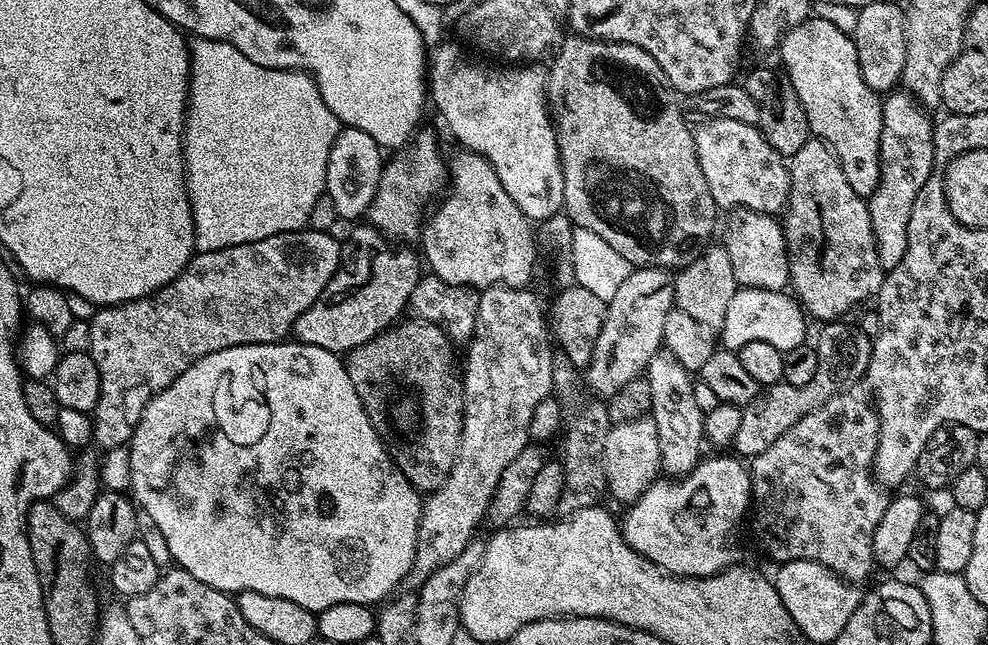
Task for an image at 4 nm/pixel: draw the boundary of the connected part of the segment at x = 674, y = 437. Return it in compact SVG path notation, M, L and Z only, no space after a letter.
M667 350L657 352L654 358L650 358L646 369L646 379L650 382L650 402L652 403L651 418L654 426L658 426L658 450L660 451L660 466L663 475L668 478L686 476L696 469L696 465L702 459L700 451L706 448L704 438L704 412L698 410L694 399L694 376L678 362L678 358Z

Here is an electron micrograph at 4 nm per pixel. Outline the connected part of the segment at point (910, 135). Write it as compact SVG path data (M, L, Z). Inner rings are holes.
M893 90L882 100L882 138L880 139L880 181L867 197L870 210L870 226L874 228L874 242L878 246L878 262L891 270L906 258L906 230L910 226L910 210L914 210L914 198L926 178L930 178L936 164L934 150L933 117L928 117L924 105L906 90Z

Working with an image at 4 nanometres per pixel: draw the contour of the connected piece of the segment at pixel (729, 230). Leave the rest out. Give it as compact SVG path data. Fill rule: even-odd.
M738 208L731 213L724 228L722 247L730 254L730 266L734 266L734 278L741 288L757 287L758 290L781 291L789 287L788 244L784 240L781 221L776 216Z

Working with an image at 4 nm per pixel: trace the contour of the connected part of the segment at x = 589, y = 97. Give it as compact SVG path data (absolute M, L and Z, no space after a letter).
M568 34L559 41L555 49L556 57L552 60L552 72L547 73L547 91L560 99L564 109L558 116L558 139L560 141L560 161L564 167L564 206L563 211L573 220L572 224L580 228L589 228L594 234L608 242L614 250L618 250L626 262L636 268L662 268L679 270L694 262L702 251L702 246L709 243L712 236L712 223L716 220L718 209L714 202L714 194L710 194L710 186L706 186L706 177L702 174L702 166L698 166L698 154L694 146L694 132L686 119L676 89L670 86L666 74L662 74L662 66L646 54L638 46L614 44L607 40L598 40L579 34Z

